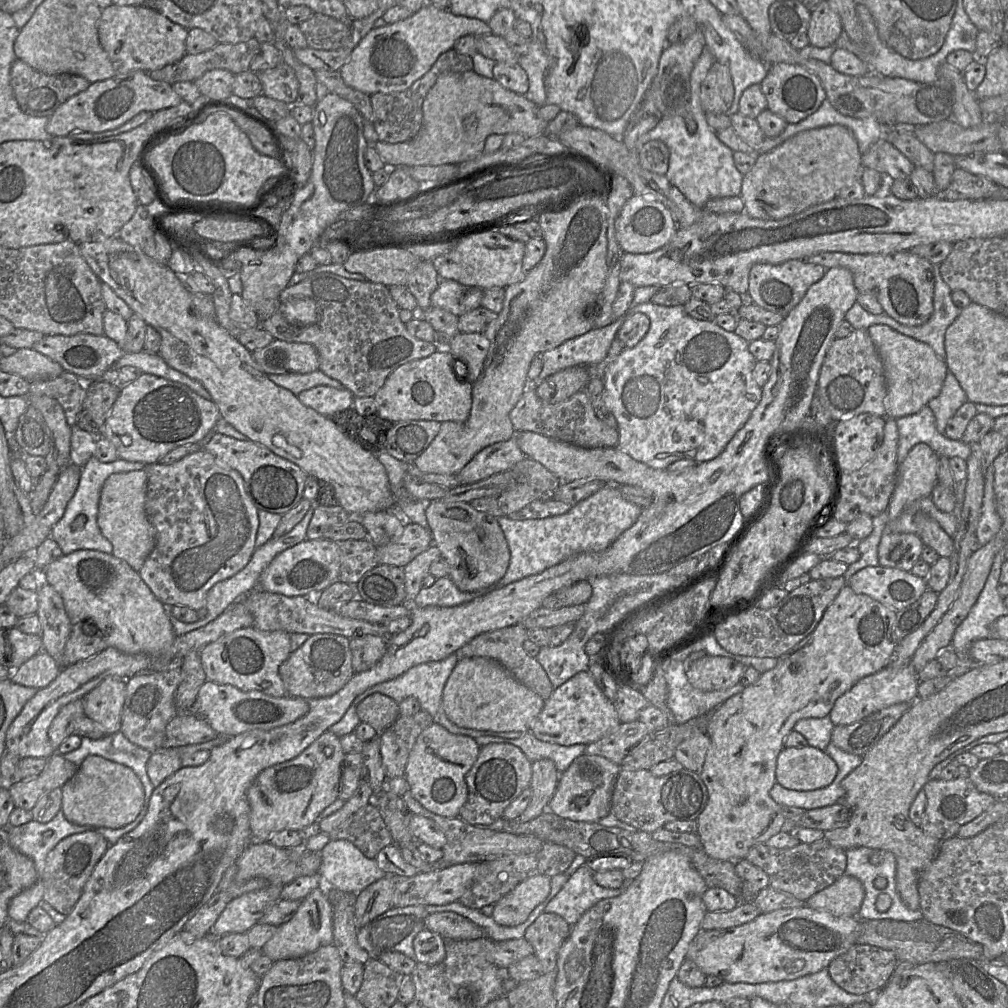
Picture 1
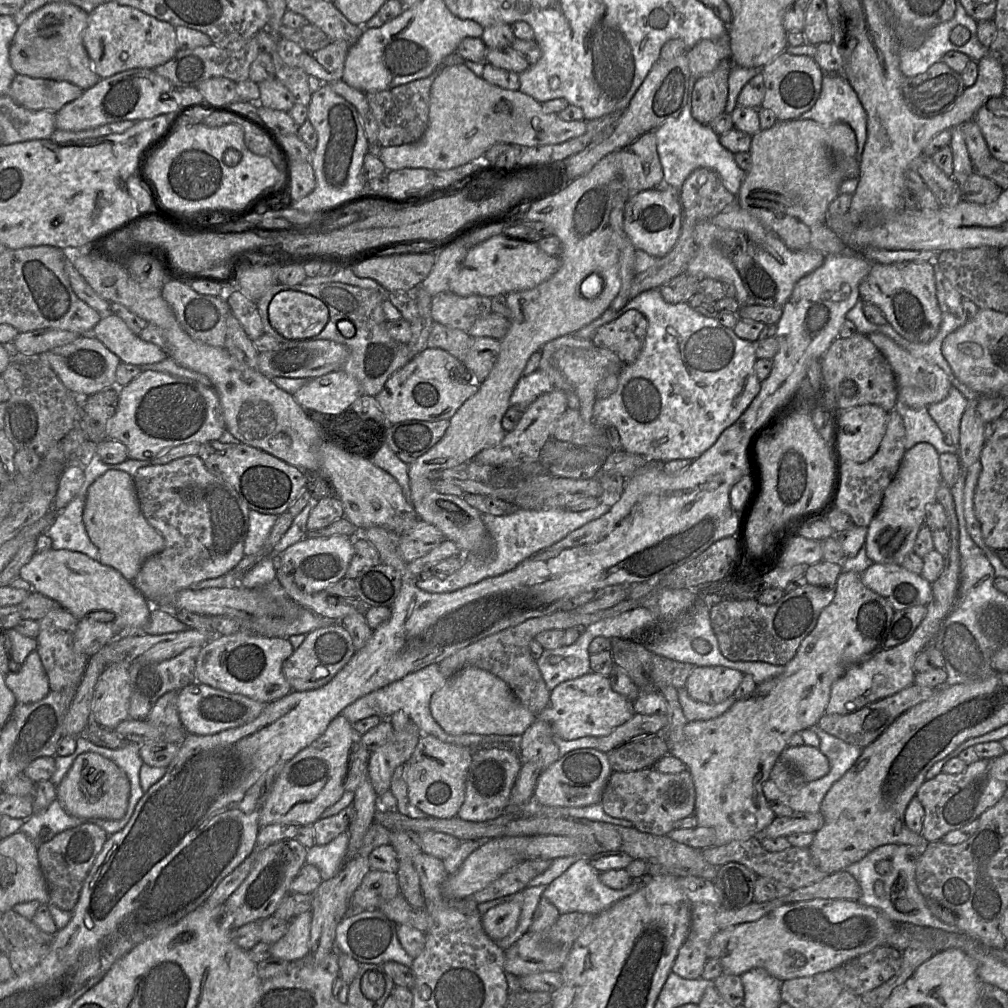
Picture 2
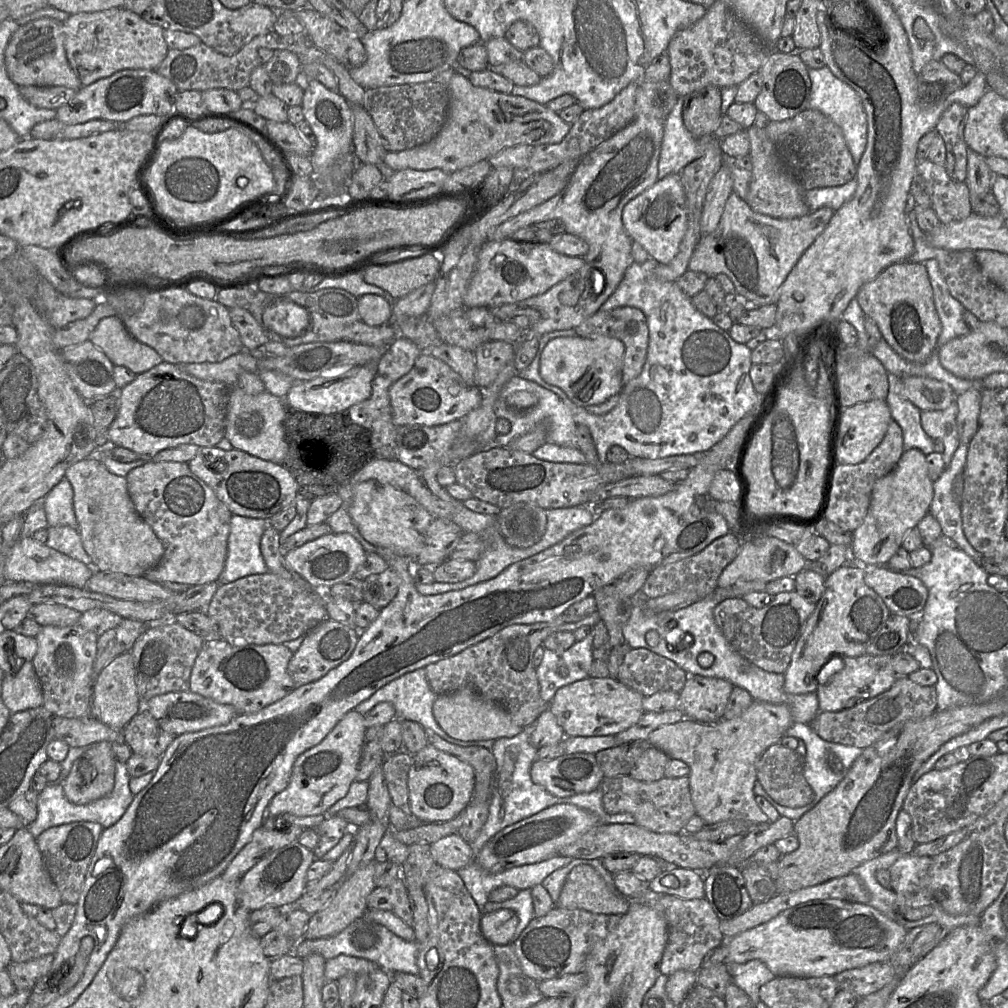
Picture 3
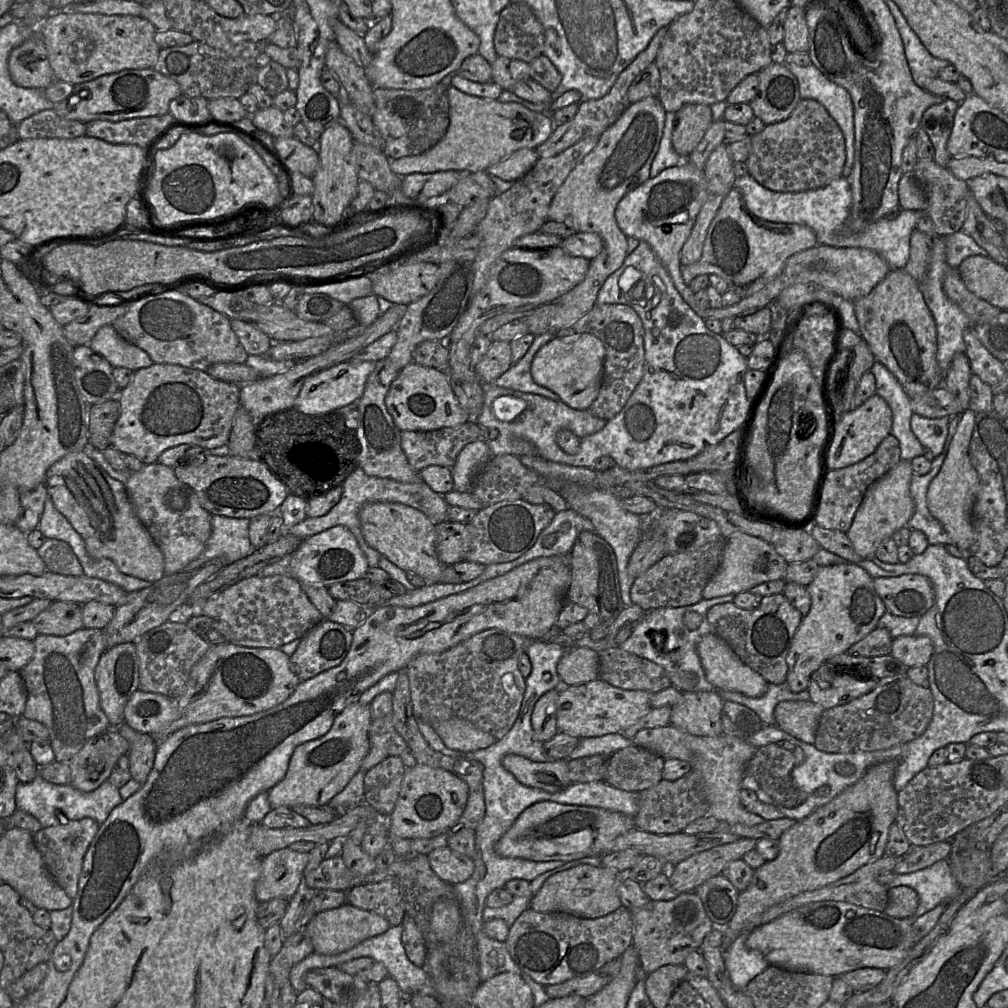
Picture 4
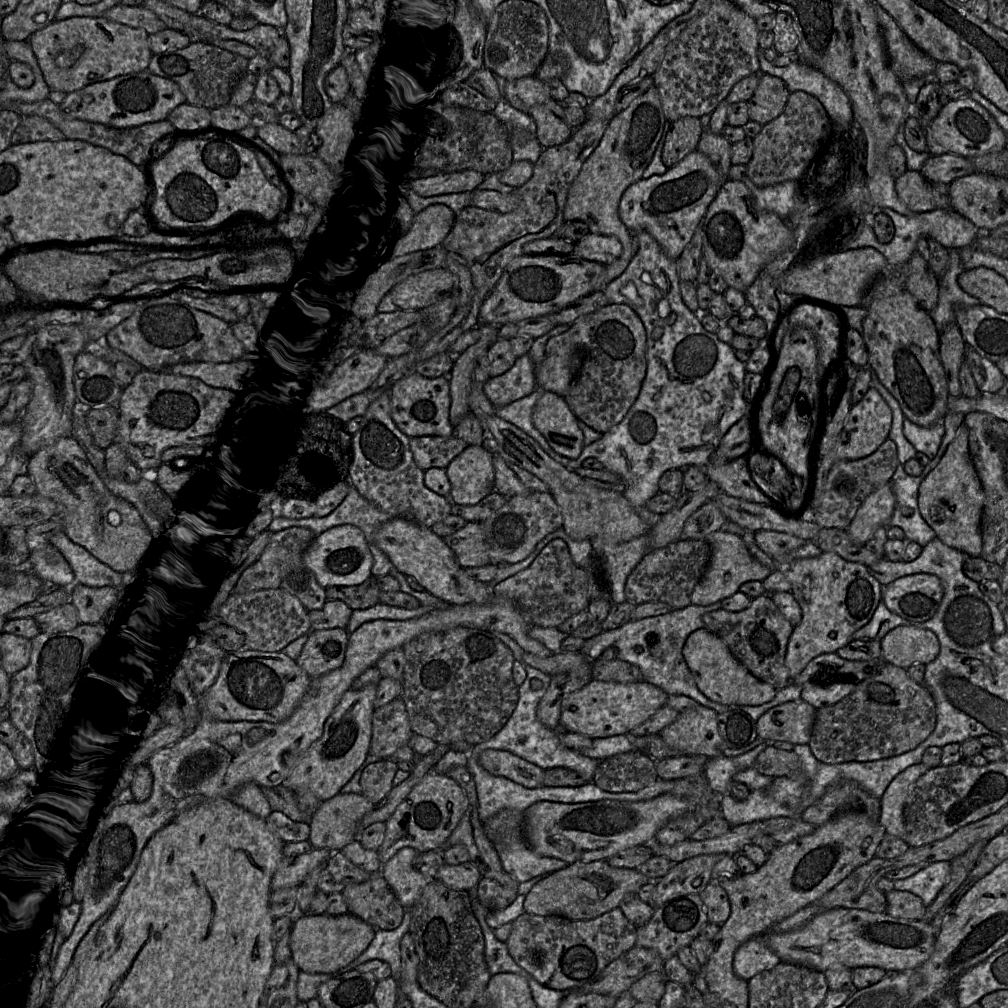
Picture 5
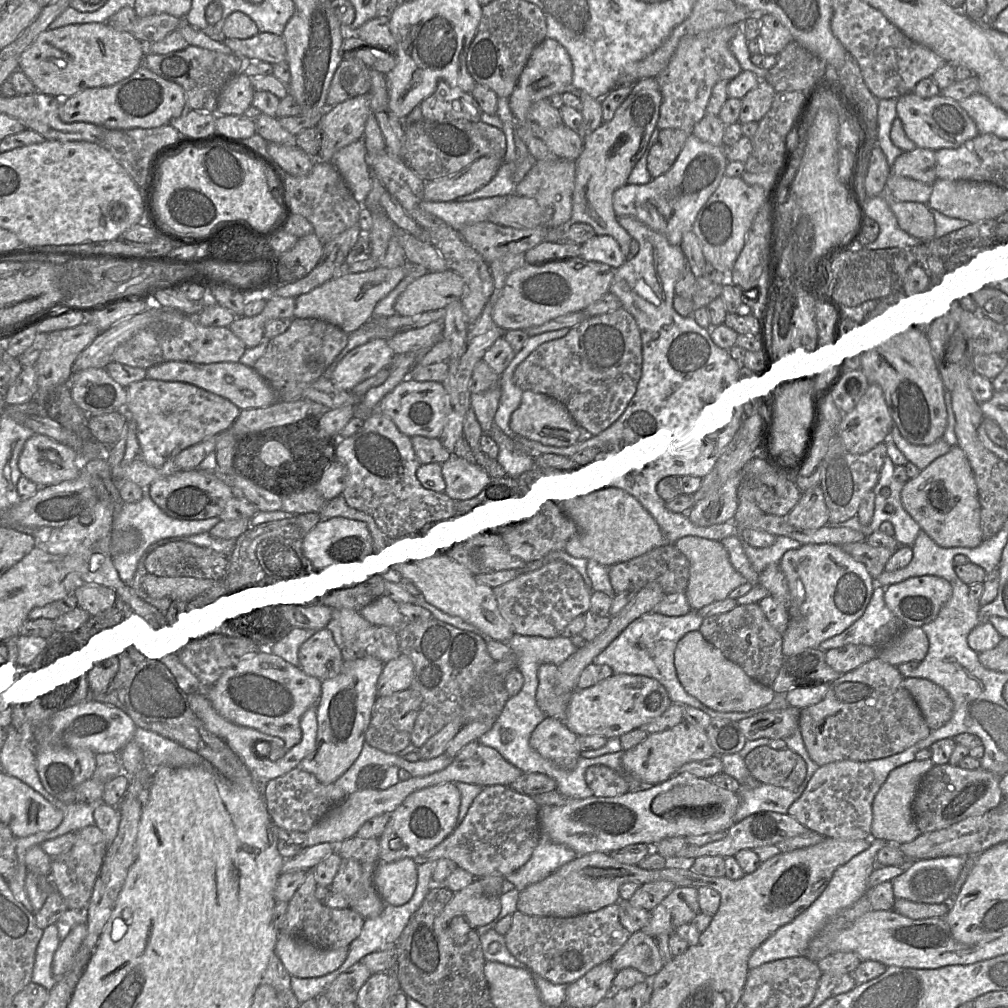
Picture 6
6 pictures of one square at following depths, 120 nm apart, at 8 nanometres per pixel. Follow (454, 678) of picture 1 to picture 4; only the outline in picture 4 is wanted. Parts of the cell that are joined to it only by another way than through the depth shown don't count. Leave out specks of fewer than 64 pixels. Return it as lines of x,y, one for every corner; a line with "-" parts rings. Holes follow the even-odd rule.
449,718
431,725
444,744
454,750
475,751
490,746
496,741
491,734
479,729
462,718

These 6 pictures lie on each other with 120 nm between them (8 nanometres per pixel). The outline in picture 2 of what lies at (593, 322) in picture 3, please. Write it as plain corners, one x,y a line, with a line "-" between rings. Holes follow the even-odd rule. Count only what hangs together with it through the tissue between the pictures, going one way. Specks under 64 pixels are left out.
629,309
615,320
600,326
592,342
617,354
623,364
631,364
641,352
647,328
645,315
636,309

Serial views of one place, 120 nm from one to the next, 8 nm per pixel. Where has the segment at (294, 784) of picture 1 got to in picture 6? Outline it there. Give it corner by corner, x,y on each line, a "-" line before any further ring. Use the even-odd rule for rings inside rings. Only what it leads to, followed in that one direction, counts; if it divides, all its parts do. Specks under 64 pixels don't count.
366,655
343,661
340,671
321,681
321,695
317,707
317,733
314,749
297,765
313,774
323,784
334,783
358,758
377,698
377,682
383,663

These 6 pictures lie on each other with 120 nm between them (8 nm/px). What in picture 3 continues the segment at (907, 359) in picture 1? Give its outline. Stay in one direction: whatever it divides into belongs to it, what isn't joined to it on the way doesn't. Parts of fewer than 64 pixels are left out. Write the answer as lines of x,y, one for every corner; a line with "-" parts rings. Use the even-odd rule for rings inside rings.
926,376
901,378
902,395
921,411
945,410
956,395
949,384

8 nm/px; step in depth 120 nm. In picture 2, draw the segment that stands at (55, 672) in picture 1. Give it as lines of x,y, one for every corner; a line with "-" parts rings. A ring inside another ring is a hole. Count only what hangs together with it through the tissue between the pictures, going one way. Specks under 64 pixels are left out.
36,649
27,656
18,671
10,672
5,675
5,683
13,692
17,704
37,702
49,693
49,680

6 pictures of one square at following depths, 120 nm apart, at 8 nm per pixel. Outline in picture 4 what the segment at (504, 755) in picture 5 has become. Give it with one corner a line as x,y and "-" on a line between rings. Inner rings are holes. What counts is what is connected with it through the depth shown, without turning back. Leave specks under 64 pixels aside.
517,754
502,758
503,767
511,772
523,785
555,793
571,784
568,773
568,759
536,762

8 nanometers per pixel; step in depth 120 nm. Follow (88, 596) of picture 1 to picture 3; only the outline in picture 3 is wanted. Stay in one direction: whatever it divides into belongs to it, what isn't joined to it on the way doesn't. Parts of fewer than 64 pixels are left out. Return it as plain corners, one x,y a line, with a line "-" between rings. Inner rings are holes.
19,537
12,546
4,569
8,582
25,582
33,585
57,584
84,588
95,569
70,556
63,554
45,543
35,541
31,537

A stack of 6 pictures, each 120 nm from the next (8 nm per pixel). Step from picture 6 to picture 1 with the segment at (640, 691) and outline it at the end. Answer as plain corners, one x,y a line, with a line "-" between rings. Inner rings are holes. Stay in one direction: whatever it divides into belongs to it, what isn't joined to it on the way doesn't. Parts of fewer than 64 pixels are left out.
585,670
554,688
529,731
540,740
561,745
588,744
613,732
620,723
614,702
604,695
591,673

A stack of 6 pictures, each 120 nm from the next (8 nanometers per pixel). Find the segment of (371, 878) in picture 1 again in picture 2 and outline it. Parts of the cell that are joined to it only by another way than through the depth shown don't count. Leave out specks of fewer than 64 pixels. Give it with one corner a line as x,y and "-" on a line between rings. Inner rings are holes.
350,830
342,832
327,844
315,844
308,850
306,863
316,866
323,879
335,876
347,860

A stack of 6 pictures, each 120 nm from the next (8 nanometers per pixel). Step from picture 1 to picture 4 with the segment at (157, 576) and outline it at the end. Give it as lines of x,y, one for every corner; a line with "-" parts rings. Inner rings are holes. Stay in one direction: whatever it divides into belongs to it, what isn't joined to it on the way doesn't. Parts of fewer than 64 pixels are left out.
157,462
131,472
124,486
136,516
163,554
165,575
183,571
204,550
213,515
201,506
193,489
175,476
173,468

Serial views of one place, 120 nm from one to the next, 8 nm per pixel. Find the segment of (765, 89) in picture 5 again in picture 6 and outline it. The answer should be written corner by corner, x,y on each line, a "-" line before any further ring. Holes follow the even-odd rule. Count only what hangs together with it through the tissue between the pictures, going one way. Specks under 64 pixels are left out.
761,80
759,84
741,99
738,123
760,122
768,113
776,95
773,86

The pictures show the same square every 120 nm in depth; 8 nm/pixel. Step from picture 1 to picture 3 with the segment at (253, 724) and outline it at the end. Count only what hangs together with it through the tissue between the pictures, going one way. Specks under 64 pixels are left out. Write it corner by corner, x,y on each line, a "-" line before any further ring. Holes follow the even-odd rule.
188,689
157,695
146,701
143,708
157,720
164,731
175,736
223,725
238,715
232,706
218,703

